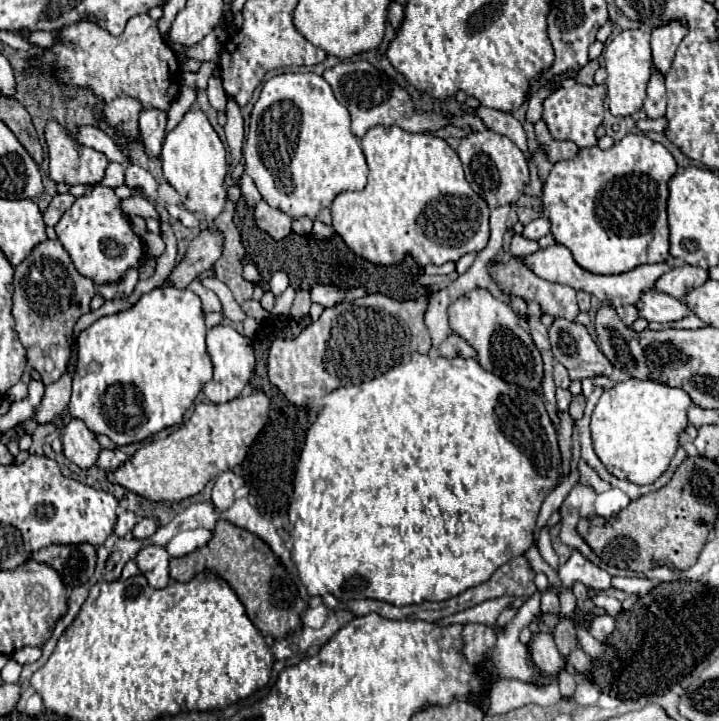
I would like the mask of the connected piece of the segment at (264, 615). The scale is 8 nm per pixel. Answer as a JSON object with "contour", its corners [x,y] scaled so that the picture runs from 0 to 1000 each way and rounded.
{"contour":[[[305,723],[296,736],[296,748],[288,753],[288,759],[280,759],[266,770],[238,775],[238,803],[249,809],[266,806],[274,795],[293,789],[293,775],[296,795],[310,800],[330,820],[335,836],[344,845],[346,859],[363,875],[366,883],[394,886],[421,872],[419,856],[430,839],[424,831],[416,828],[416,820],[405,806],[405,798],[396,792],[394,781],[366,750],[332,731],[324,731],[324,725],[318,723]]]}

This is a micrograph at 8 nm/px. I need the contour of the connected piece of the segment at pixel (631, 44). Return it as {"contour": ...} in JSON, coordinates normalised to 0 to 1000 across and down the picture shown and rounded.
{"contour":[[[897,37],[864,43],[839,71],[844,93],[844,123],[847,123],[847,151],[853,160],[880,160],[894,148],[897,123],[905,110],[905,43]]]}

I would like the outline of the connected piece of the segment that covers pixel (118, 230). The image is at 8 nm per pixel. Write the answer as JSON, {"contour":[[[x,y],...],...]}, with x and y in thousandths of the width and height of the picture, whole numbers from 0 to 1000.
{"contour":[[[132,257],[132,262],[118,270],[118,273],[107,273],[107,279],[102,282],[102,287],[96,293],[88,295],[85,307],[76,312],[79,329],[85,334],[85,340],[90,343],[90,348],[99,354],[102,368],[107,370],[107,376],[124,387],[129,387],[132,393],[163,393],[168,390],[168,384],[179,376],[179,373],[191,373],[193,362],[199,359],[199,337],[196,329],[191,329],[179,312],[179,304],[171,298],[168,287],[166,287],[166,273],[157,268],[157,262],[152,259],[140,259]]]}

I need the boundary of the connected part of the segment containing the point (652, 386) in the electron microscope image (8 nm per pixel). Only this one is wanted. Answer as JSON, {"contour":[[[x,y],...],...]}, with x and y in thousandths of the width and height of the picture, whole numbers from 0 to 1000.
{"contour":[[[872,526],[841,540],[825,570],[822,603],[828,626],[844,653],[886,673],[914,667],[942,626],[944,601],[958,589],[955,567],[961,559],[953,542],[914,528]]]}

